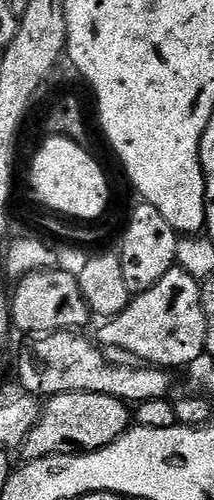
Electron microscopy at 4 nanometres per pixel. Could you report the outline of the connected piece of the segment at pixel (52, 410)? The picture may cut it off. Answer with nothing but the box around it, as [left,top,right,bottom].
[17,392,132,460]

